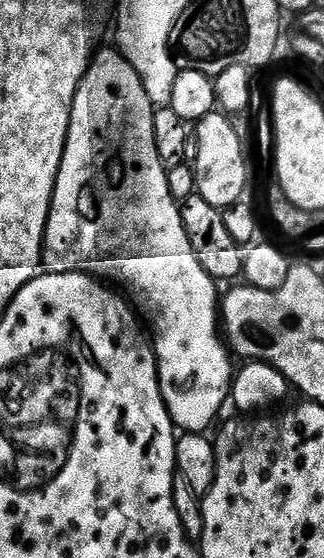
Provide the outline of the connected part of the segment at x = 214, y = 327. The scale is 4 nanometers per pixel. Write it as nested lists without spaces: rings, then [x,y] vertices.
[[[101,48],[93,56],[92,64],[89,65],[86,75],[74,95],[70,127],[68,128],[68,142],[64,148],[62,167],[58,171],[58,179],[50,203],[50,215],[46,223],[42,265],[50,273],[86,273],[89,277],[103,279],[105,282],[115,283],[117,286],[125,285],[132,292],[131,304],[135,306],[139,316],[145,322],[148,320],[152,324],[150,337],[156,350],[160,390],[168,413],[172,416],[172,424],[176,426],[177,430],[184,433],[207,434],[212,420],[223,411],[224,401],[226,405],[229,400],[234,376],[233,358],[230,356],[230,350],[222,336],[222,301],[218,293],[216,297],[218,285],[202,267],[202,263],[198,263],[198,255],[194,255],[194,247],[190,247],[190,239],[186,235],[186,227],[182,223],[180,205],[170,195],[166,167],[162,163],[162,159],[158,155],[158,147],[154,143],[154,107],[146,95],[146,87],[142,87],[142,79],[138,79],[138,71],[134,71],[134,67],[130,67],[130,63],[115,48],[103,49]]]

